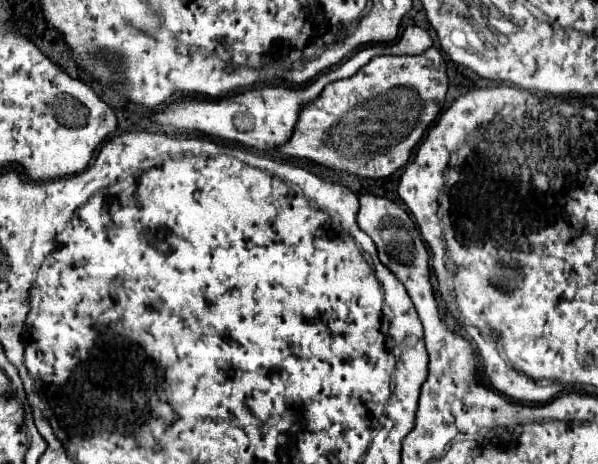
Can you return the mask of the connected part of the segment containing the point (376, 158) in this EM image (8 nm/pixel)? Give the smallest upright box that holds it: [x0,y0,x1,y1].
[278,48,446,178]

